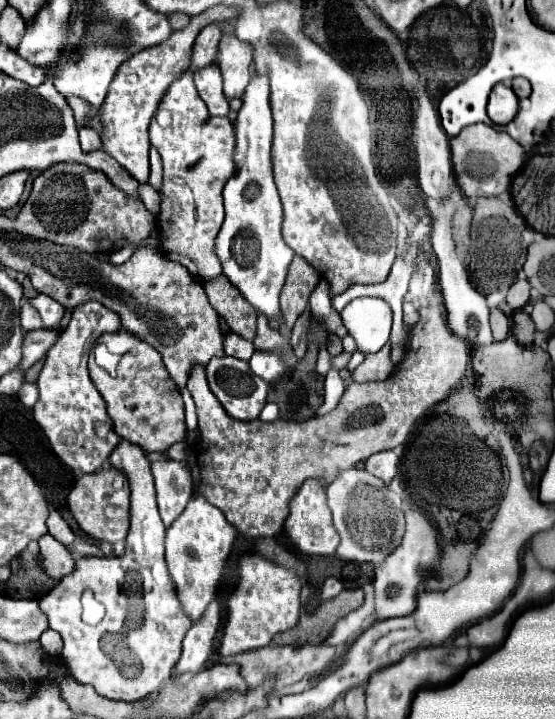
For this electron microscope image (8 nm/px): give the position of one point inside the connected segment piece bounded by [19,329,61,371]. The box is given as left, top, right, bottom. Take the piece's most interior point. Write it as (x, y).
(37, 343)

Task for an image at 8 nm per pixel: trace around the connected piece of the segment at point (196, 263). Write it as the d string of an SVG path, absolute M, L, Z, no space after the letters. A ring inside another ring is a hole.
M185 71L157 105L149 123L149 141L163 159L163 189L159 227L165 235L163 251L171 261L187 267L199 281L221 275L221 263L213 253L213 239L223 223L223 185L235 171L235 131L227 117L211 117Z

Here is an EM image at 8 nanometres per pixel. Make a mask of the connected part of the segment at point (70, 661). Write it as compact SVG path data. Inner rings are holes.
M121 441L115 447L109 463L127 475L131 487L129 503L130 528L123 555L118 557L81 557L75 561L71 575L63 577L57 587L39 599L41 611L47 615L49 627L63 637L65 651L63 661L77 681L89 683L95 691L109 699L135 701L157 691L169 677L181 655L181 641L191 627L191 619L183 615L179 597L175 595L175 583L167 571L165 561L166 528L159 517L155 503L155 487L145 451L139 445Z

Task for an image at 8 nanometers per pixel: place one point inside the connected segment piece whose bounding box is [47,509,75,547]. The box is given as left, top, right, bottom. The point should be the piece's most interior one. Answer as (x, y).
(58, 528)

